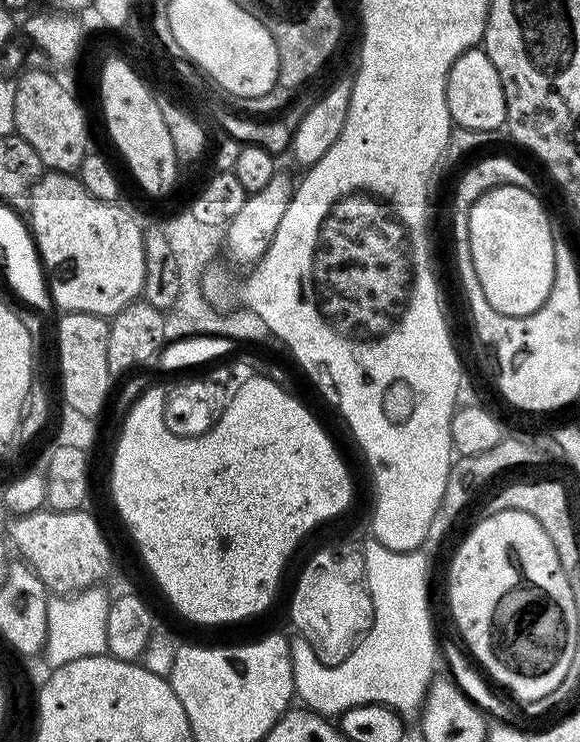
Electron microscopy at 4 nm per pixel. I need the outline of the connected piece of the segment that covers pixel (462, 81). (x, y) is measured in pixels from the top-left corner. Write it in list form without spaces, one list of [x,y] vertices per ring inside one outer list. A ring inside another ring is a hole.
[[[477,46],[466,50],[450,66],[446,78],[446,106],[452,115],[453,125],[457,129],[478,130],[495,134],[506,124],[506,94],[502,90],[502,78],[494,70],[494,62],[484,53],[483,47]]]

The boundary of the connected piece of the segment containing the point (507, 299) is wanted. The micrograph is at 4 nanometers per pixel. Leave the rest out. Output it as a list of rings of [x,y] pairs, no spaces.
[[[503,184],[493,186],[484,191],[469,210],[469,240],[470,253],[474,262],[474,270],[477,271],[480,285],[482,286],[482,294],[486,294],[486,302],[490,302],[490,306],[494,306],[494,310],[498,310],[507,316],[529,316],[534,314],[534,310],[538,310],[543,304],[548,302],[548,296],[552,292],[554,286],[554,278],[556,277],[556,253],[558,245],[552,237],[552,232],[548,229],[548,212],[544,209],[544,204],[536,196],[531,196],[531,191],[527,187],[518,185]]]

